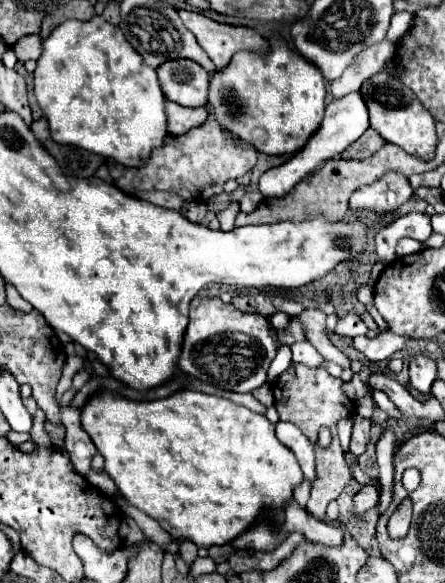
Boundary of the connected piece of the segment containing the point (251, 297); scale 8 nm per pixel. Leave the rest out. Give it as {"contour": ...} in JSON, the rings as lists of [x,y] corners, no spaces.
{"contour":[[[247,294],[247,296],[237,296],[233,298],[235,306],[239,310],[245,310],[245,312],[257,312],[257,314],[263,314],[265,318],[269,318],[275,308],[277,310],[283,310],[285,314],[289,316],[299,316],[299,312],[305,310],[303,304],[299,302],[293,302],[289,298],[283,298],[283,296],[267,296],[267,294]]]}

